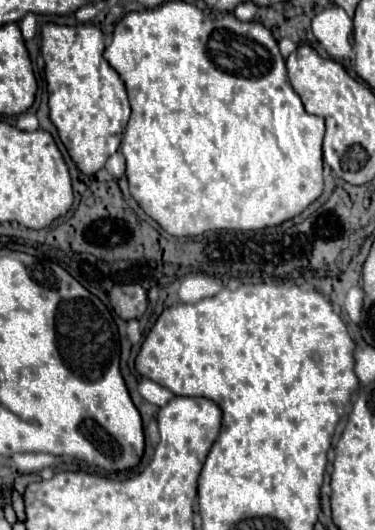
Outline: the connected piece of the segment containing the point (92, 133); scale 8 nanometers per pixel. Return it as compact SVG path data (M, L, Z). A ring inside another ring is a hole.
M94 24L42 26L42 58L46 62L50 120L58 128L74 164L84 174L96 174L118 150L130 118L126 86L118 72L104 60L104 34Z

